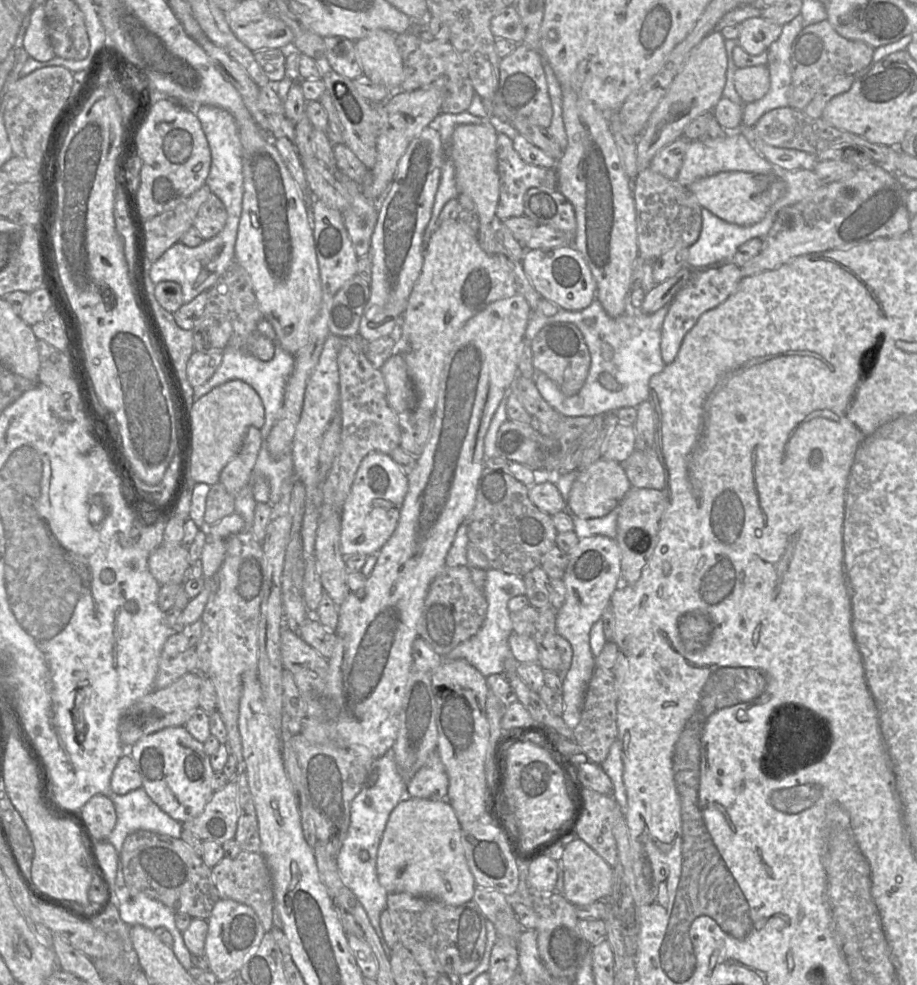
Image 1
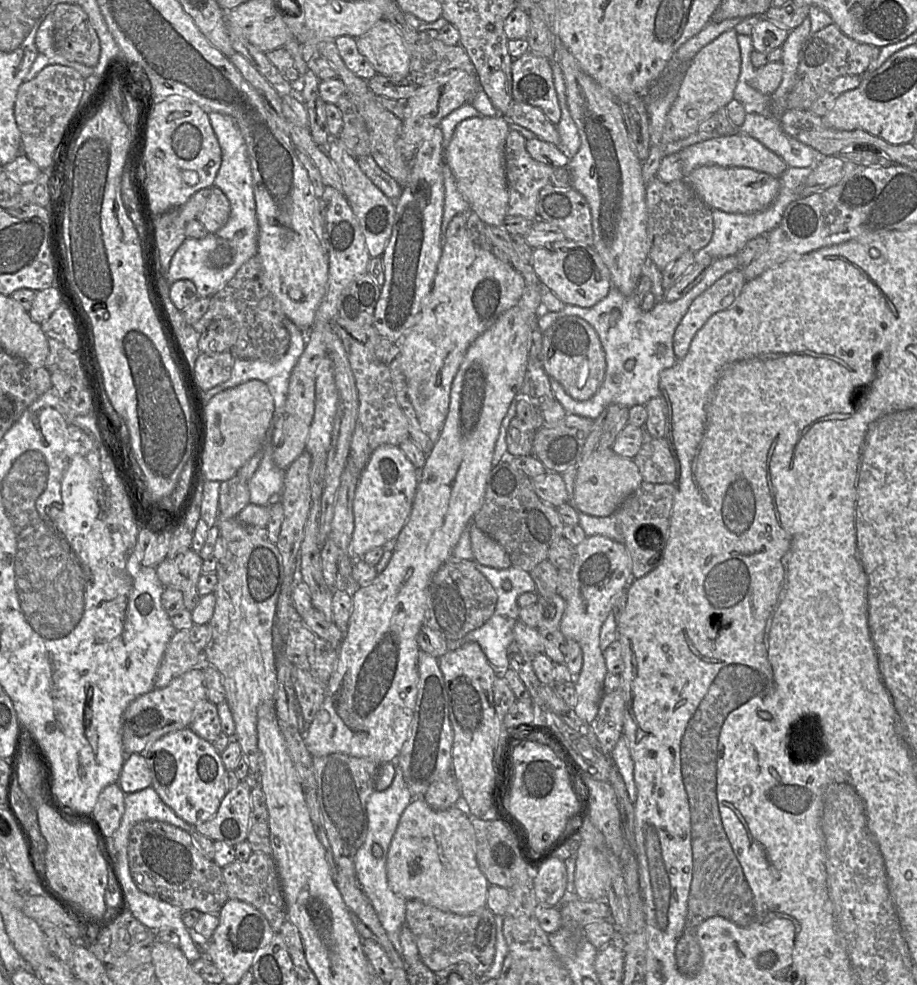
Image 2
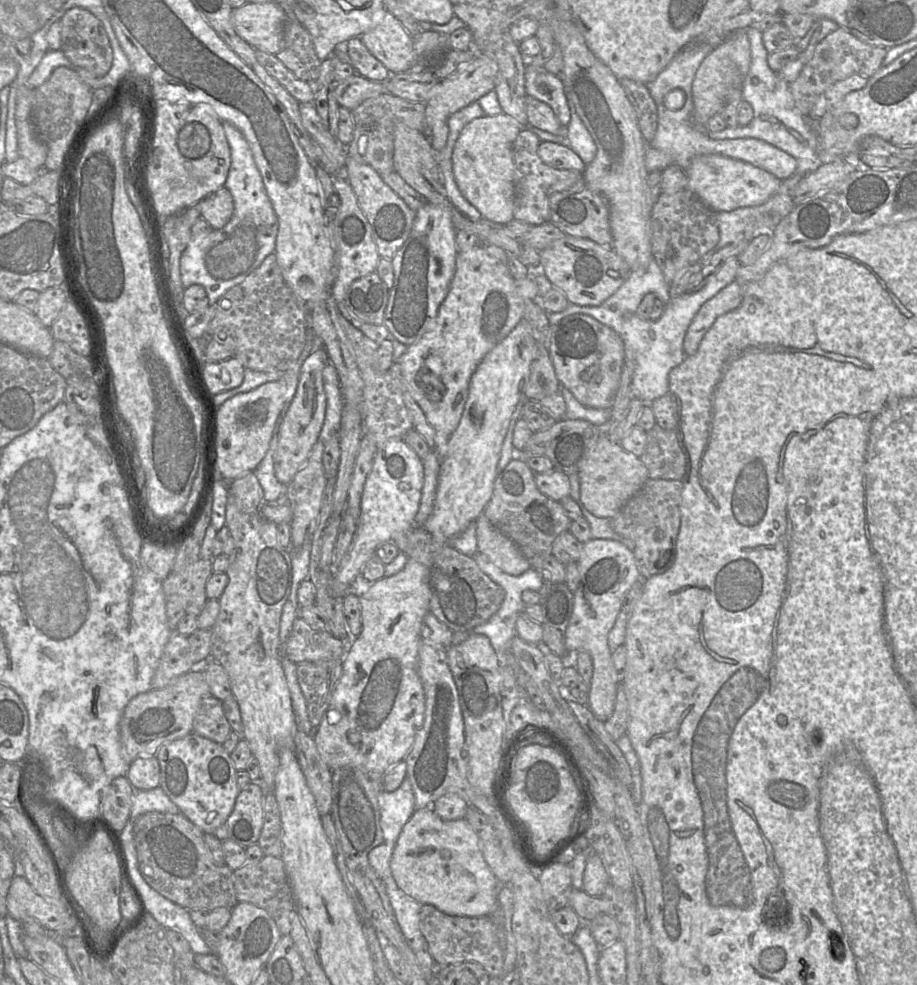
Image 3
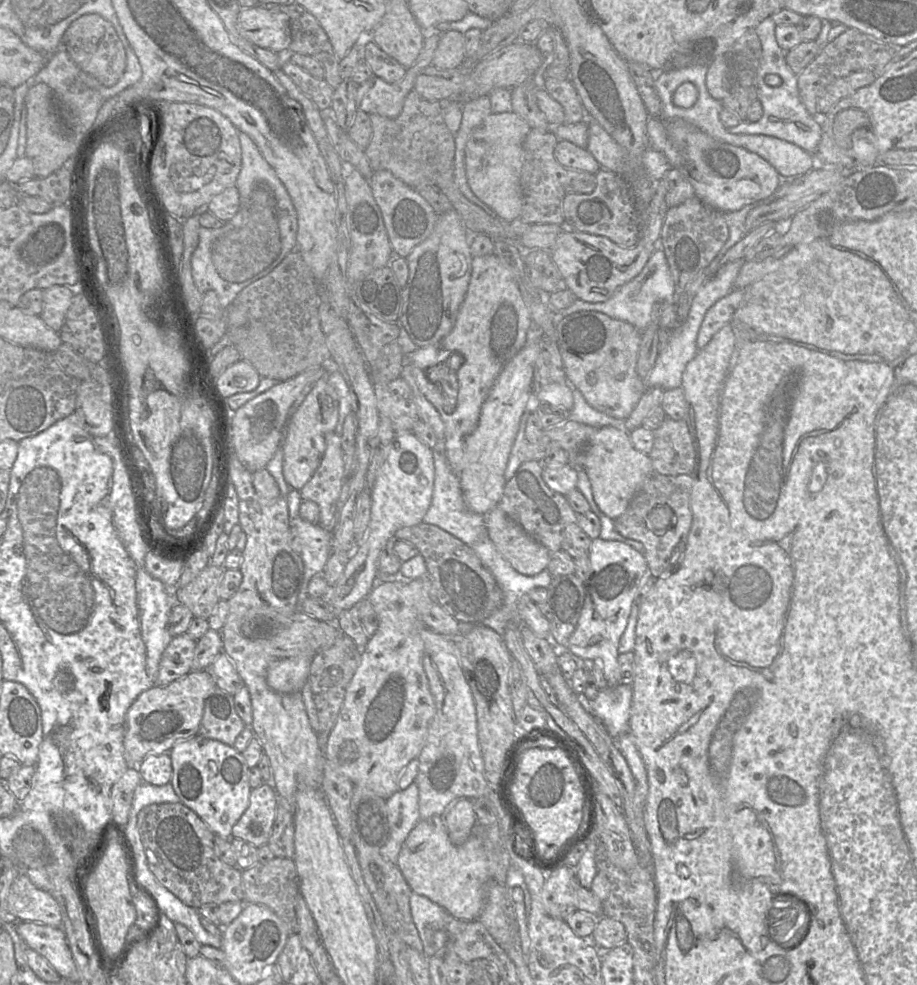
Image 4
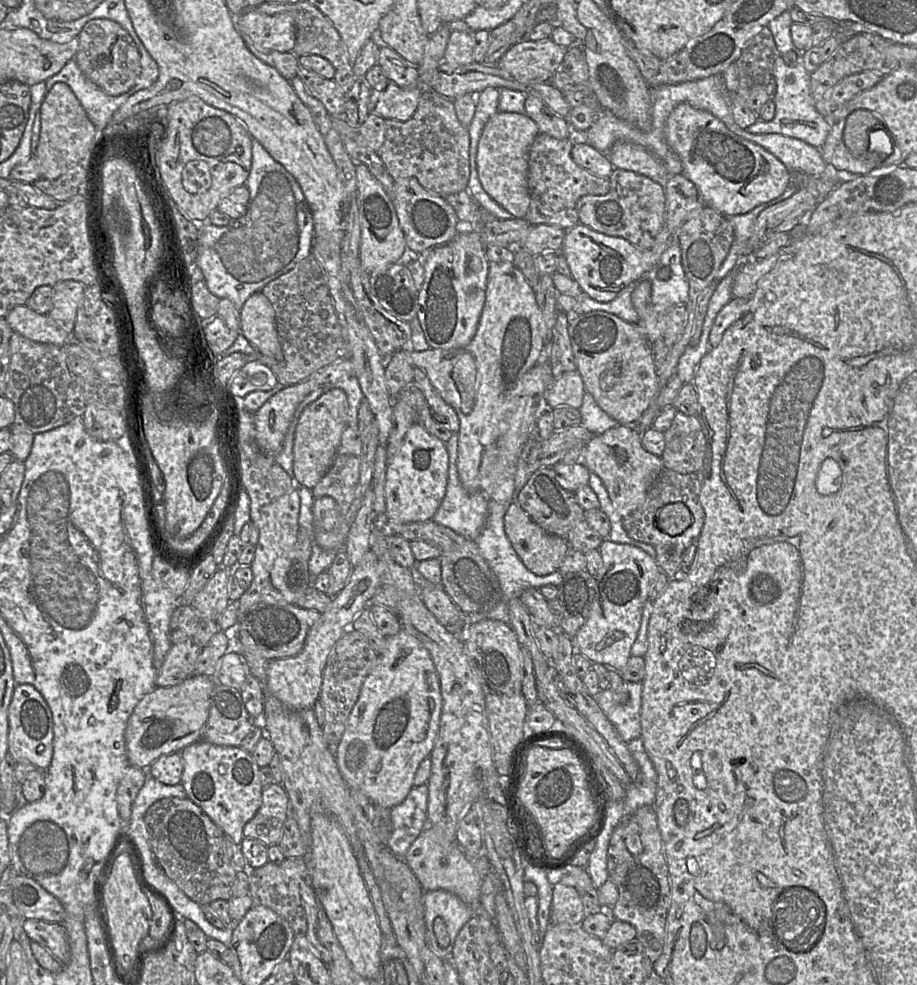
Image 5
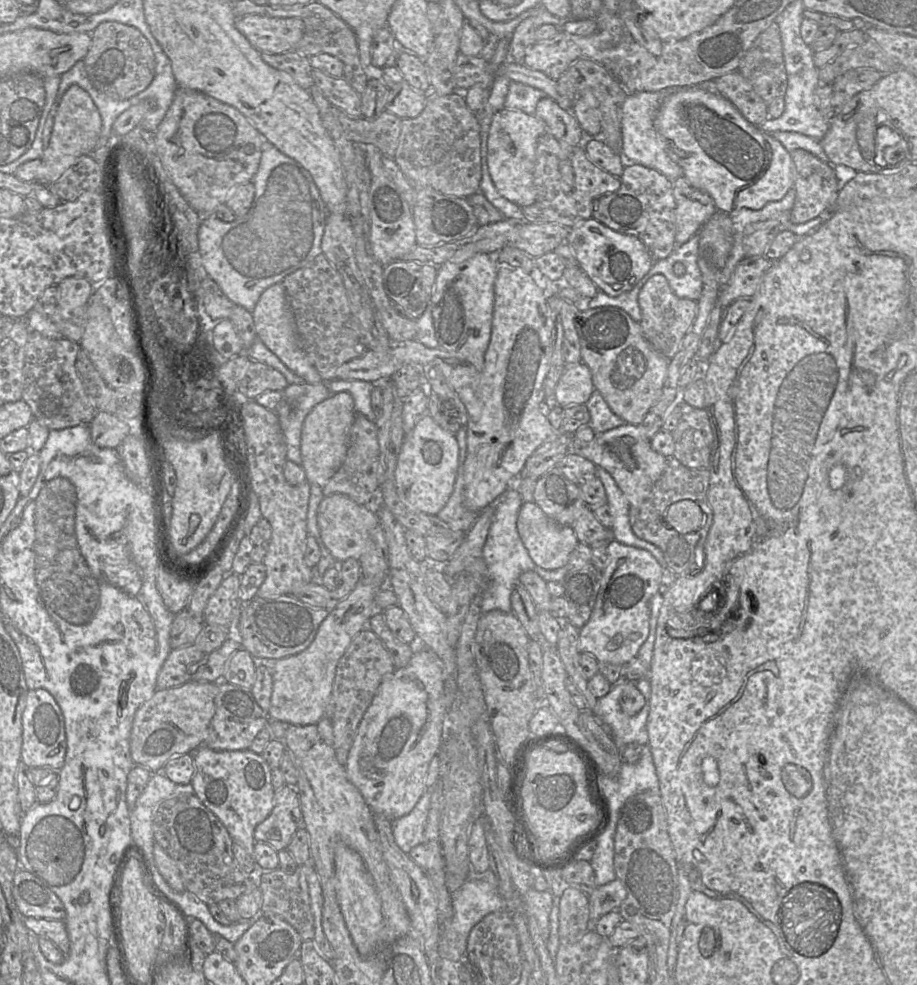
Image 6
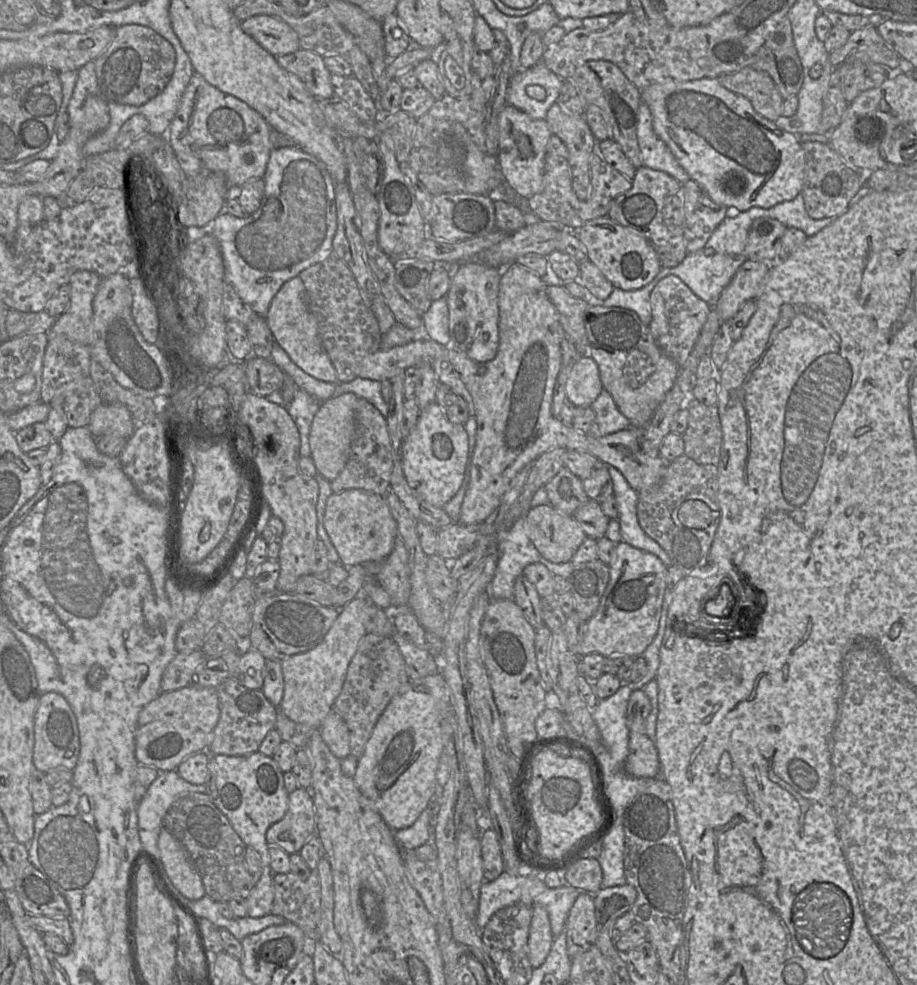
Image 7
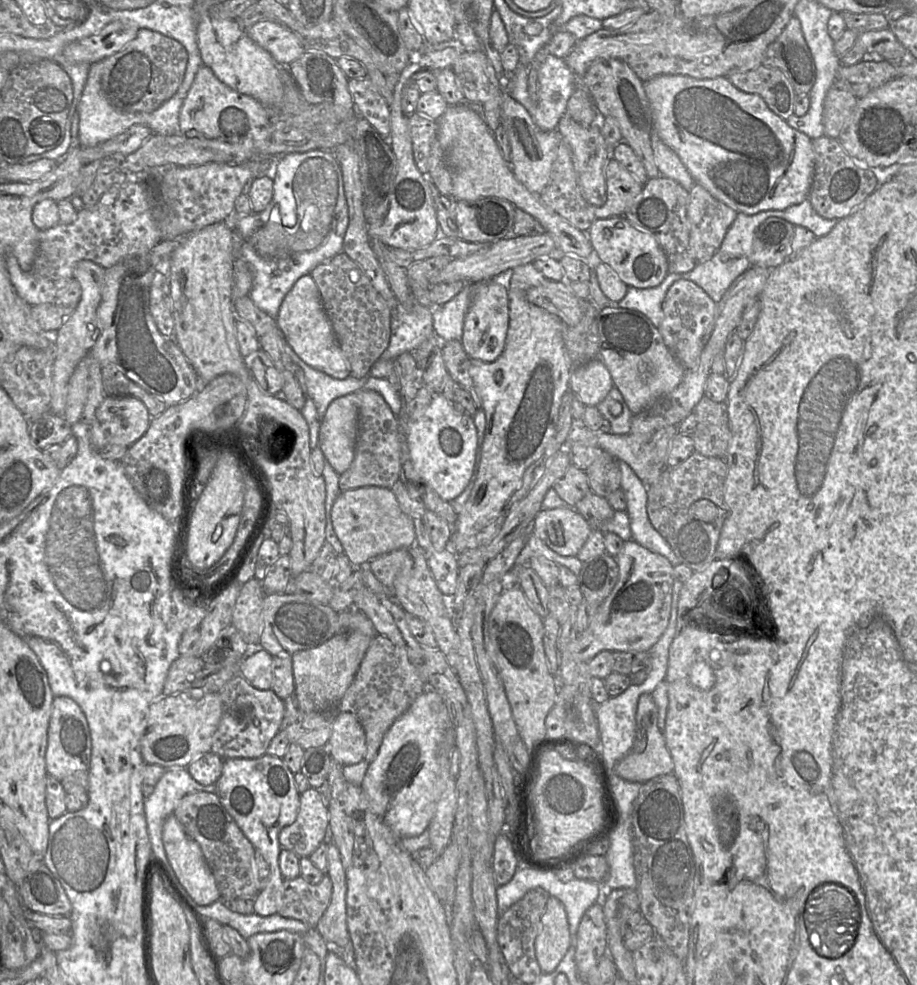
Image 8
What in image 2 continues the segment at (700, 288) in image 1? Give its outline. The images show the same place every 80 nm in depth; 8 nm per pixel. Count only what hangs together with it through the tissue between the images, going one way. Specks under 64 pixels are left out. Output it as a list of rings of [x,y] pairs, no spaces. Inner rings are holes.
[[[737,268],[722,276],[692,302],[674,333],[673,350],[677,361],[688,353],[694,336],[707,320],[735,302],[745,282],[741,268]]]

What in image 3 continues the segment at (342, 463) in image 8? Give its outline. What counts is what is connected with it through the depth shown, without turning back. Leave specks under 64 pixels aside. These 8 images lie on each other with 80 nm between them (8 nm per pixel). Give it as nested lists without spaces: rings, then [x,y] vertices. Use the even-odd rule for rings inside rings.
[[[318,343],[300,366],[299,382],[294,397],[281,419],[277,448],[274,453],[274,471],[277,479],[287,485],[303,466],[318,442],[326,412],[326,394],[323,370],[329,363],[325,350]]]

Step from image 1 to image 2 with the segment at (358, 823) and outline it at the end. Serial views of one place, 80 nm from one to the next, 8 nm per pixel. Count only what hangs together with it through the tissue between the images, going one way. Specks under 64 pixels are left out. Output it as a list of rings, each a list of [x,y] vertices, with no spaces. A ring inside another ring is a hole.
[[[397,766],[397,772],[391,785],[383,791],[374,791],[367,802],[367,814],[369,820],[368,836],[364,844],[353,857],[358,884],[373,906],[377,917],[393,943],[395,950],[404,959],[419,959],[422,962],[416,940],[406,925],[406,903],[407,900],[397,895],[390,888],[386,873],[386,857],[393,835],[396,831],[399,819],[405,808],[413,800],[401,770]],[[399,937],[401,937],[404,948],[401,953]]]

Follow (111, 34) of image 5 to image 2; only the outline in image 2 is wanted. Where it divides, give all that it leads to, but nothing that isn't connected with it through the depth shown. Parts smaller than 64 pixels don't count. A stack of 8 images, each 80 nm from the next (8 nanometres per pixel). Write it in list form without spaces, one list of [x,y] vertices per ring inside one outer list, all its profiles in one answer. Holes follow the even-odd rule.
[[[60,3],[54,12],[54,50],[86,66],[97,65],[101,47],[97,33],[81,6]]]

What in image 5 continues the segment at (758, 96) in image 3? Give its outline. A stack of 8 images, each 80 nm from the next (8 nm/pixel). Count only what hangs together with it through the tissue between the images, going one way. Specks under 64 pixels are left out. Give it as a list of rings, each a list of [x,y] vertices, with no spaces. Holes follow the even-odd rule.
[[[789,10],[769,22],[777,54],[775,56],[773,75],[776,80],[776,91],[772,98],[775,103],[775,115],[770,121],[758,120],[746,131],[753,134],[777,133],[796,138],[820,149],[824,144],[830,129],[829,119],[822,116],[815,108],[810,94],[810,73],[803,63],[803,51],[797,49],[791,38],[791,26],[793,21]]]

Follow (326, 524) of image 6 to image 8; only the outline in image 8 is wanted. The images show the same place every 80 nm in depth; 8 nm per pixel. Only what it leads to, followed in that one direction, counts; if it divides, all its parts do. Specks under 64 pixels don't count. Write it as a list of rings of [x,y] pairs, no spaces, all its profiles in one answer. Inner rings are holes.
[[[367,486],[345,490],[335,499],[330,518],[343,554],[353,567],[365,566],[374,558],[393,550],[417,546],[414,524],[402,512],[391,488]]]

